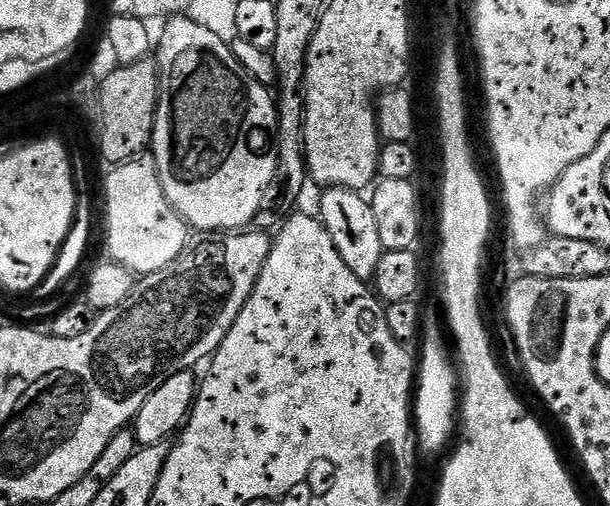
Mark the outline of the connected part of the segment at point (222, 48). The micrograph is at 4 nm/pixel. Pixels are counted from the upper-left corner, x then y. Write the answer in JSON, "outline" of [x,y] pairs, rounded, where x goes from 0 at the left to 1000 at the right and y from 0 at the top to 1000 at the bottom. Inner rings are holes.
{"outline":[[[285,32],[275,38],[269,51],[270,61],[264,67],[264,85],[259,91],[256,85],[254,91],[259,150],[257,227],[251,247],[251,279],[248,283],[248,302],[257,326],[261,356],[267,364],[267,379],[274,387],[274,395],[287,411],[287,419],[293,419],[297,433],[315,449],[318,457],[400,457],[413,441],[408,437],[426,419],[428,405],[434,399],[434,381],[439,379],[441,366],[444,370],[449,366],[454,348],[454,211],[449,188],[444,184],[443,172],[418,160],[392,126],[392,119],[385,119],[380,89],[359,79],[359,71],[352,71],[352,63],[339,63],[339,55],[333,55],[333,47],[320,47],[320,40],[313,40],[307,32]]]}

